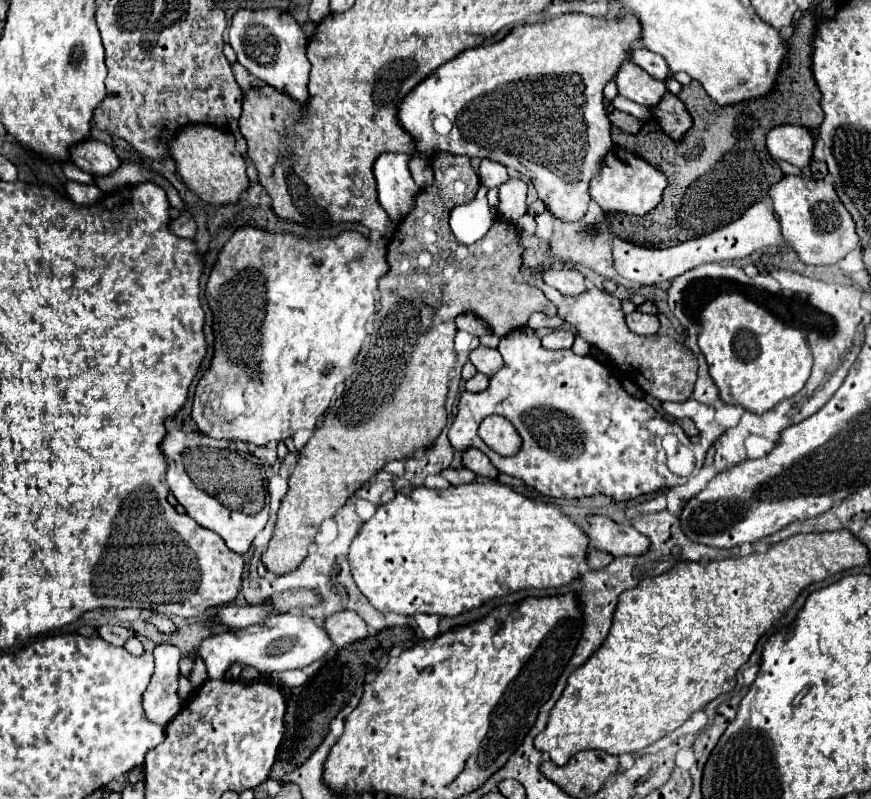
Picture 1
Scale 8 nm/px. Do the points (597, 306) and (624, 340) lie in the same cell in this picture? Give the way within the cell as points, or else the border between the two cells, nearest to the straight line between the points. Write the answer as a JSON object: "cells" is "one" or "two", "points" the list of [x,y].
{"cells":"one","points":[[604,328]]}

